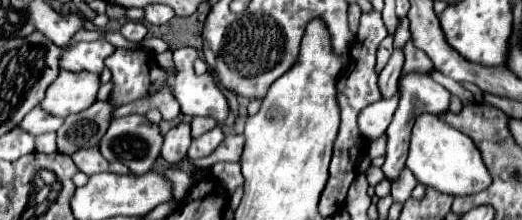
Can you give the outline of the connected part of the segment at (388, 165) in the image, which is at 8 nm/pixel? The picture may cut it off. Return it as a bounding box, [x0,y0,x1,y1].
[383,74,451,182]

